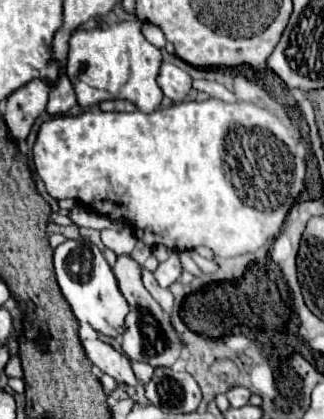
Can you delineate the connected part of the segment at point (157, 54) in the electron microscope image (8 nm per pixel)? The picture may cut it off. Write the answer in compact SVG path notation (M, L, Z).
M119 21L115 25L97 27L97 41L93 31L77 31L69 39L66 73L77 93L81 107L93 107L107 99L125 99L137 105L143 113L153 113L163 99L157 83L161 69L161 51L153 47L141 33L141 21Z

